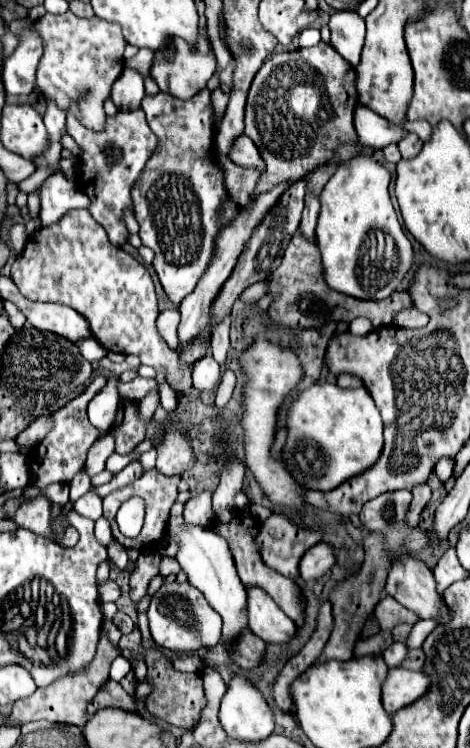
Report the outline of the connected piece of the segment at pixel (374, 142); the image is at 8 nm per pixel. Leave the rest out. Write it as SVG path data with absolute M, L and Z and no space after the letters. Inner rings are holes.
M360 105L354 111L354 129L358 133L360 143L372 149L382 149L390 143L398 143L406 135L406 131L398 125L372 113L372 109Z

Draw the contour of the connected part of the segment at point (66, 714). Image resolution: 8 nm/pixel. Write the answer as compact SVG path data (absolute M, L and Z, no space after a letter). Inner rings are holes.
M106 629L100 631L100 639L98 639L98 649L94 659L80 669L80 673L72 673L68 677L60 677L56 679L52 685L44 687L44 689L36 689L34 695L20 699L14 703L14 709L10 713L12 721L38 721L38 719L46 719L52 723L70 723L70 725L78 725L84 727L88 721L86 715L86 705L88 701L96 695L96 691L100 689L100 685L104 683L104 679L108 679L108 665L118 657L118 649L112 645L112 641L108 639Z

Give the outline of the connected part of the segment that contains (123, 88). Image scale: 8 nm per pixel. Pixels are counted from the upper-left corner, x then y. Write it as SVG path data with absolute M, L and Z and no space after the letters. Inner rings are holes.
M126 67L112 85L112 99L120 111L132 111L140 107L144 97L144 75Z

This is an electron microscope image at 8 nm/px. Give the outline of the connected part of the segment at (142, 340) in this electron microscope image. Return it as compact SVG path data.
M72 209L58 223L38 229L14 261L12 279L30 301L62 303L84 315L94 339L104 349L138 355L144 365L154 369L166 367L168 383L176 391L192 387L190 371L180 365L178 353L166 345L154 327L158 299L150 273L132 255L110 245L104 227L88 209Z

